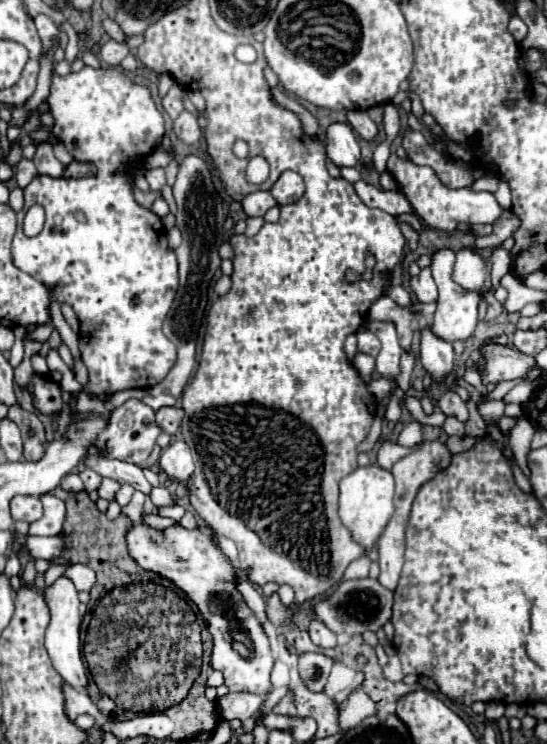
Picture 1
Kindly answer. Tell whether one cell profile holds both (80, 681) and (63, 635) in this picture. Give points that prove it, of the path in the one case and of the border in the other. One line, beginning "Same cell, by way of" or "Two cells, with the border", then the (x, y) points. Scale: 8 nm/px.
Same cell, by way of (76, 682)

